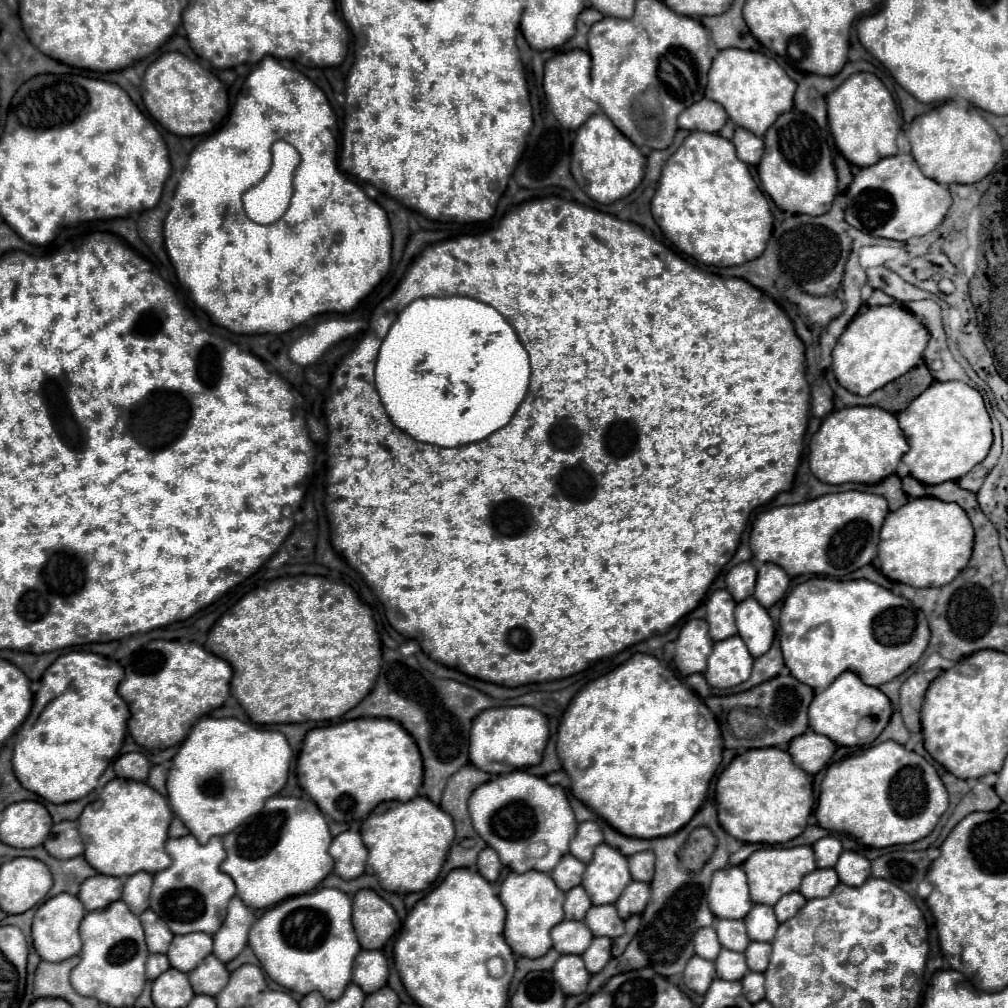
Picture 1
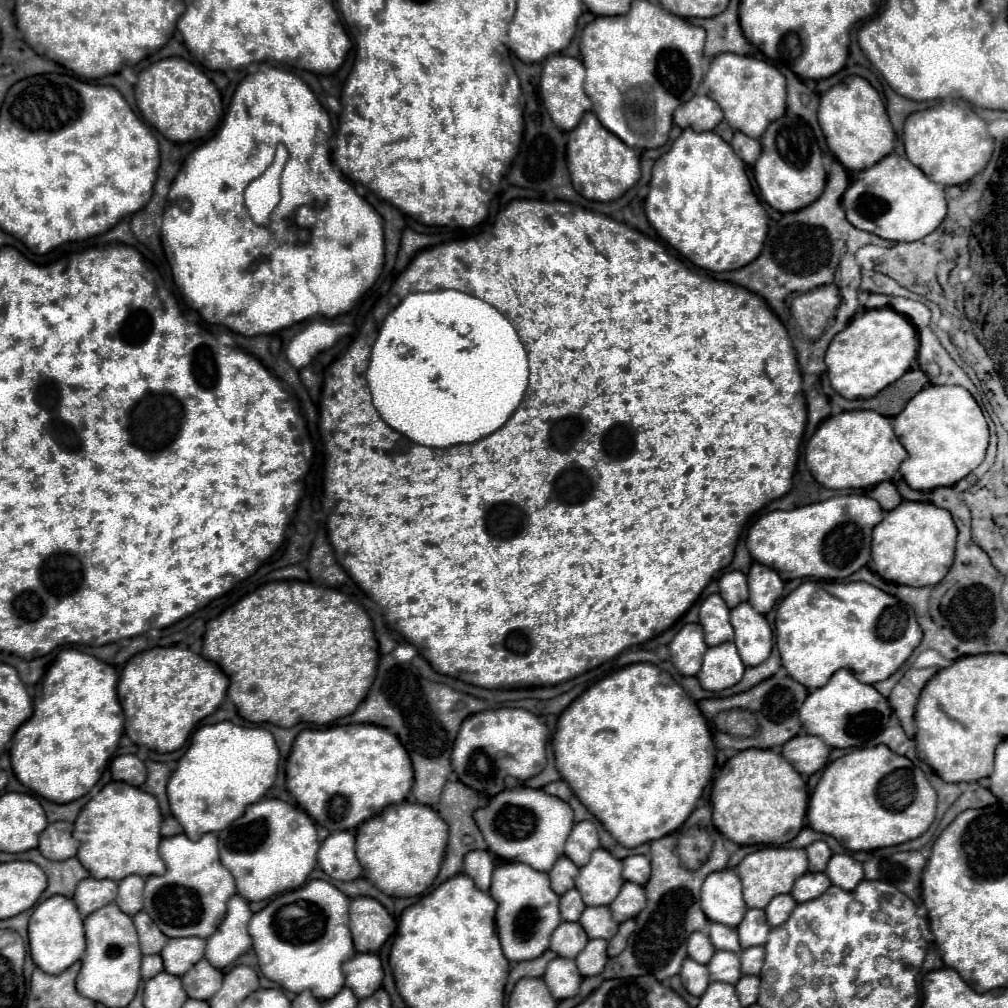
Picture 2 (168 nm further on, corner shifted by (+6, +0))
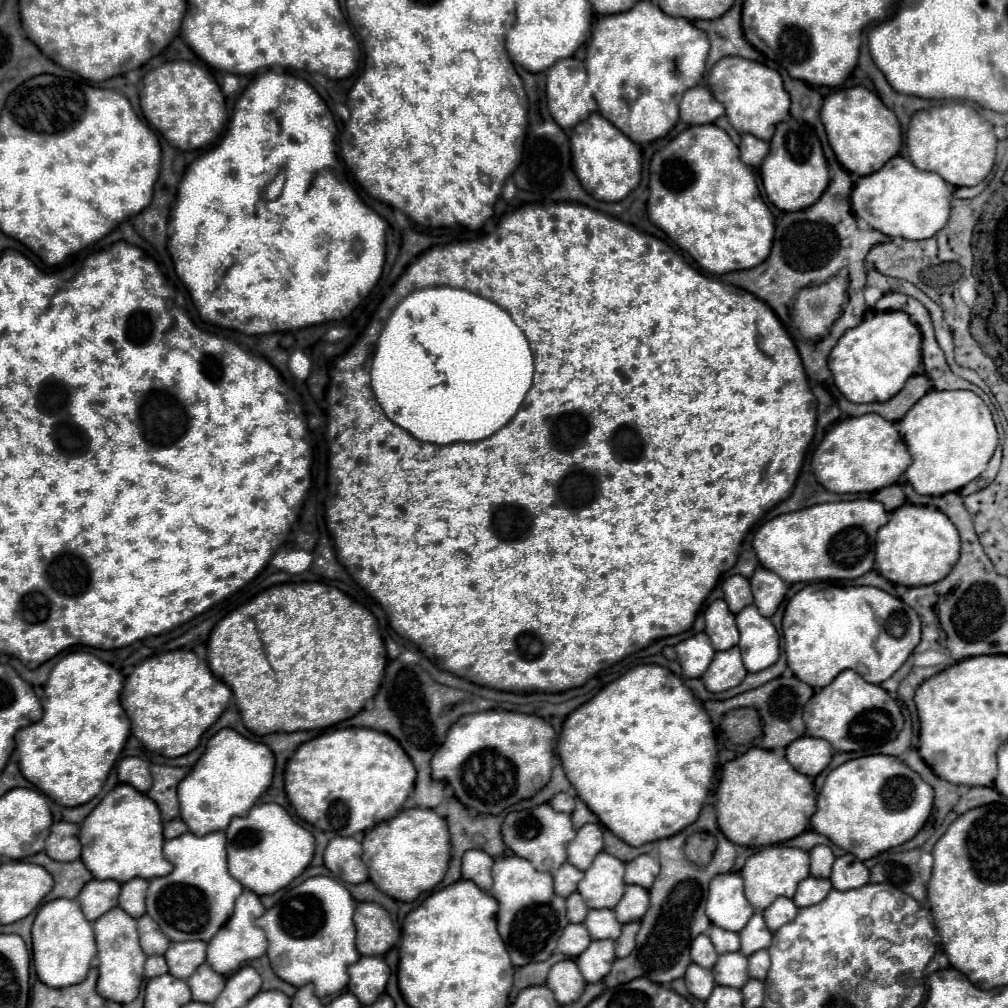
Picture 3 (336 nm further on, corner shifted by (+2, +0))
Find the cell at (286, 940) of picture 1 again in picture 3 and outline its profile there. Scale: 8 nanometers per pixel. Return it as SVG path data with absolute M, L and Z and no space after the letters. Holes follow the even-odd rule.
M310 877L288 889L284 897L256 921L268 935L268 959L274 973L294 987L312 981L318 997L340 993L348 985L348 967L360 959L354 943L354 907L356 901L348 889L332 877Z

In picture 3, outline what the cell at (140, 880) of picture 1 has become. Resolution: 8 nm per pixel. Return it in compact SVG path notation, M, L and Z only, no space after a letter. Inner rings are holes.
M132 879L128 883L122 885L122 893L120 893L120 907L132 915L134 919L142 917L144 911L144 895L148 889L148 881L146 879Z

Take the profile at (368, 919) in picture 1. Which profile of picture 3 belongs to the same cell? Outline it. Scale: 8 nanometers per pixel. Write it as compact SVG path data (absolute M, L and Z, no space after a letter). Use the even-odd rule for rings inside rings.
M358 903L354 911L356 949L362 955L384 955L400 939L388 911L376 903Z

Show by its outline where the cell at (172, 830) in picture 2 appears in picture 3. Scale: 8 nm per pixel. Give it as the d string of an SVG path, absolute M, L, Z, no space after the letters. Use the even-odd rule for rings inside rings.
M172 819L168 823L164 823L164 839L174 839L174 837L180 837L182 833L186 833L188 827L182 819Z

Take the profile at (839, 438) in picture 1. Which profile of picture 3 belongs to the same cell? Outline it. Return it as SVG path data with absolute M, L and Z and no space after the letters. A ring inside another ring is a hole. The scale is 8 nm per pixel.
M876 413L834 423L812 455L812 469L818 483L832 493L876 493L882 487L898 483L910 463L912 457L894 423Z

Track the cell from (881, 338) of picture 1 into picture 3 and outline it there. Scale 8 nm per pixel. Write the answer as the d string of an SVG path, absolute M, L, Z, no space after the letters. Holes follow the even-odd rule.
M882 311L882 313L872 313L868 317L864 317L864 321L854 327L852 331L846 331L840 341L836 343L836 347L832 349L830 357L828 357L828 369L832 371L834 383L840 389L840 393L852 401L852 403L884 403L888 399L892 399L906 383L908 377L912 377L918 369L918 365L922 363L920 357L920 343L922 343L922 333L920 329L908 319L908 315L900 313L900 311Z

